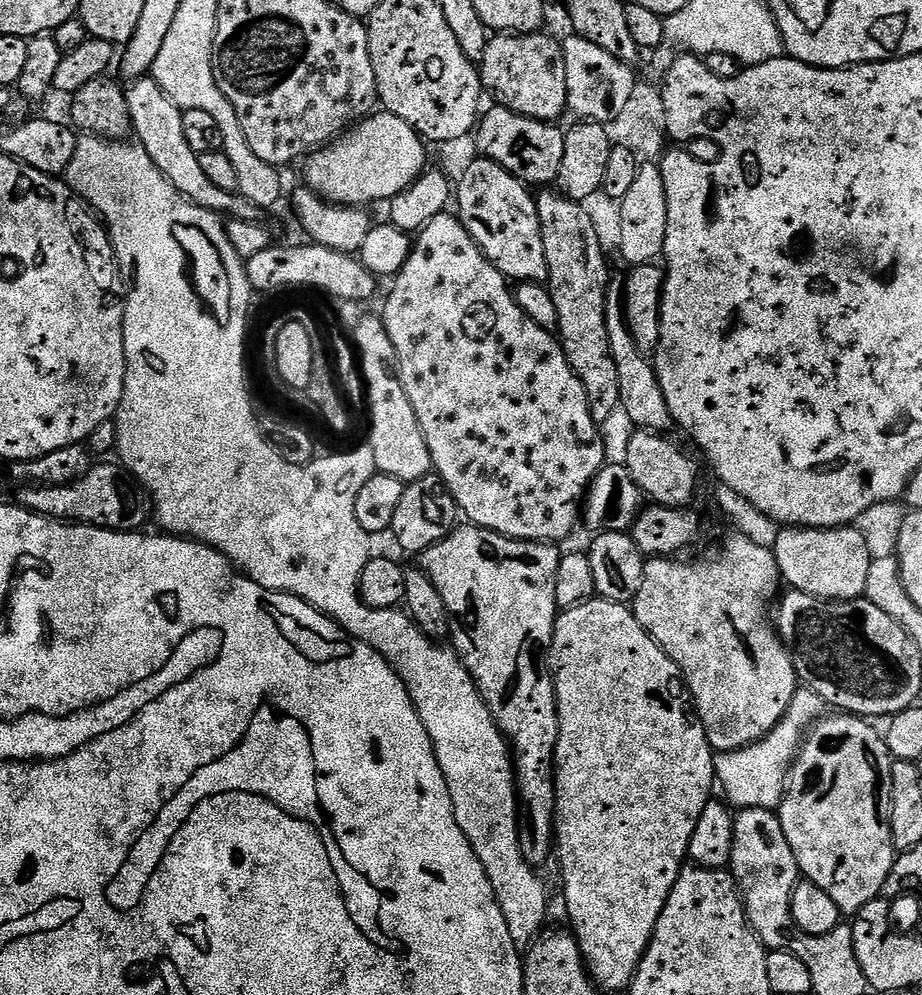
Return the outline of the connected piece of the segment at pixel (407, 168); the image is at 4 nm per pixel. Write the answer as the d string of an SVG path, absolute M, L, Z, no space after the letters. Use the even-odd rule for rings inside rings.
M380 110L311 153L303 161L303 183L324 200L341 206L369 206L375 200L390 202L425 171L424 147L425 141L402 118Z

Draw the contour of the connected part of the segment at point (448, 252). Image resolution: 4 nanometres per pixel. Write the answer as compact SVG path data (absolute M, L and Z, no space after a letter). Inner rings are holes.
M456 214L436 216L426 227L420 229L412 245L412 253L408 255L406 266L402 266L402 270L391 284L392 293L384 304L382 319L386 326L386 334L390 334L390 342L394 342L402 390L406 390L410 406L414 406L422 438L426 438L426 446L430 450L435 475L448 485L450 494L456 500L457 509L463 515L465 512L468 515L467 519L479 528L488 528L491 532L515 540L537 540L540 544L562 541L581 523L582 505L588 487L606 461L600 425L590 414L586 390L574 374L564 349L560 347L559 339L542 326L538 326L538 322L531 320L522 311L509 281L484 257L484 253L480 251L474 238L470 238L466 226Z

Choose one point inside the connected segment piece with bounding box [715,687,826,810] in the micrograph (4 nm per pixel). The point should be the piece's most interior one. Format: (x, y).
(756, 776)

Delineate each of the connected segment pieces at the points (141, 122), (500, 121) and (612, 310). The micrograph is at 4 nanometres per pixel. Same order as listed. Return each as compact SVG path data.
M141 78L131 81L124 97L130 110L135 139L146 150L146 154L150 154L150 162L158 166L158 170L168 179L170 186L178 190L178 194L217 214L229 212L227 215L232 218L252 221L261 219L262 210L254 202L250 202L245 196L218 190L218 186L214 186L206 179L206 174L202 174L202 162L196 152L190 150L190 142L186 142L186 130L182 127L183 111L174 106L170 98L166 98L156 80Z
M492 106L479 117L474 129L474 141L481 157L498 162L511 176L523 180L525 185L552 186L560 179L562 150L564 149L563 127L547 120L526 118L509 108Z
M609 279L608 301L606 302L606 330L610 334L610 354L614 354L614 362L618 366L618 390L620 391L620 407L630 414L630 422L636 424L637 429L668 434L674 425L670 406L666 406L666 394L662 394L662 386L658 382L656 365L649 357L638 350L634 338L628 329L624 317L624 280Z

